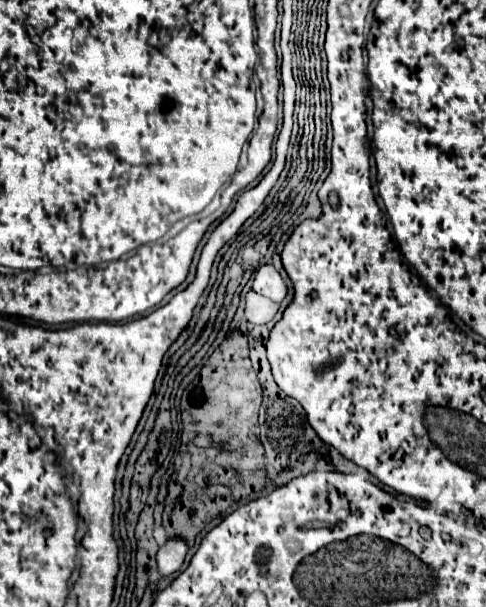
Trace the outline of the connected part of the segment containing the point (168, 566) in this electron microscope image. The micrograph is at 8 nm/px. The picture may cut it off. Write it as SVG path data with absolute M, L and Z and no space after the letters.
M170 537L156 555L158 561L158 571L160 575L170 575L174 571L178 571L184 563L184 557L188 553L188 543L184 537Z

